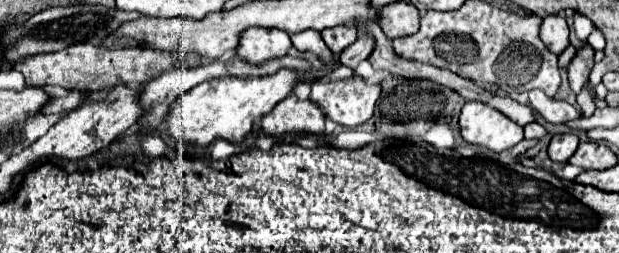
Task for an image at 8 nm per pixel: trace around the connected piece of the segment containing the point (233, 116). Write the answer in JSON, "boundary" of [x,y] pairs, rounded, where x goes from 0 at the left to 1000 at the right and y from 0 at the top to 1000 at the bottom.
{"boundary":[[[456,273],[439,304],[355,304],[346,320],[333,320],[297,368],[281,415],[278,439],[268,455],[271,534],[278,549],[313,565],[323,581],[336,581],[349,549],[365,549],[372,565],[388,565],[404,518],[414,462],[436,447],[446,407],[465,383],[481,328],[481,296],[468,273]]]}

